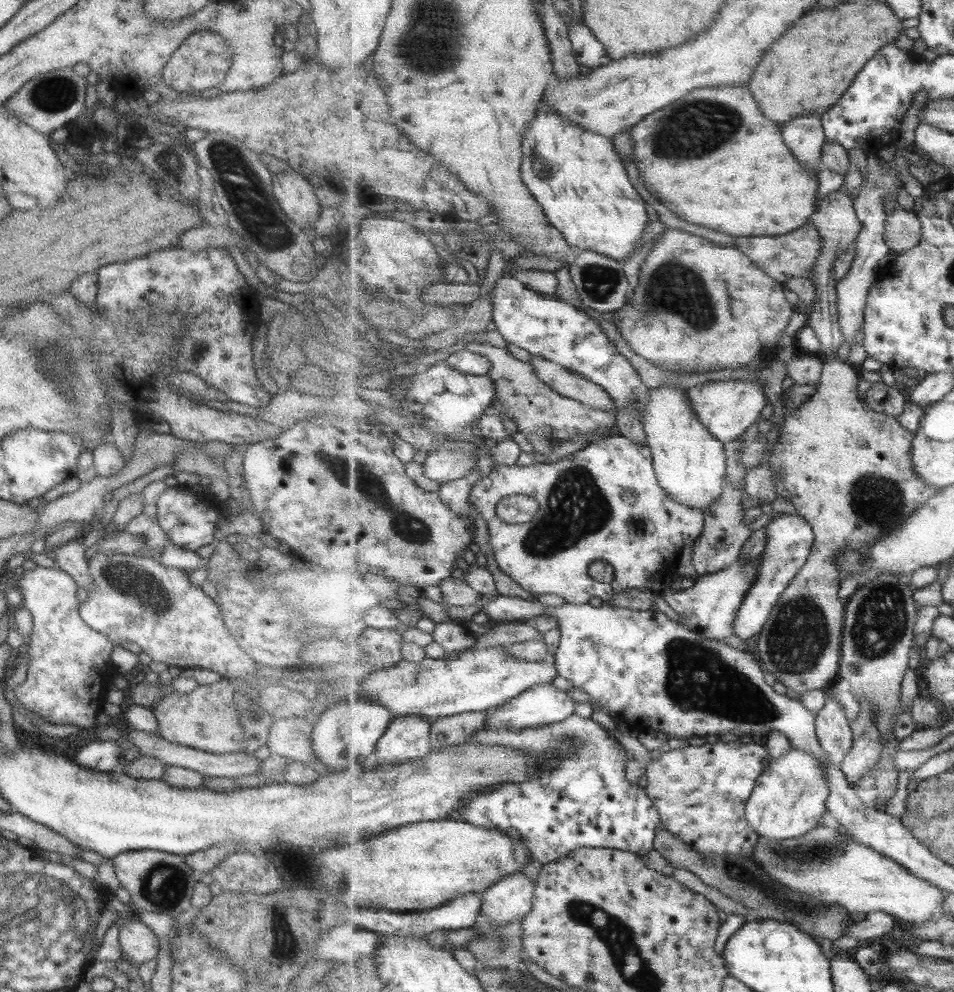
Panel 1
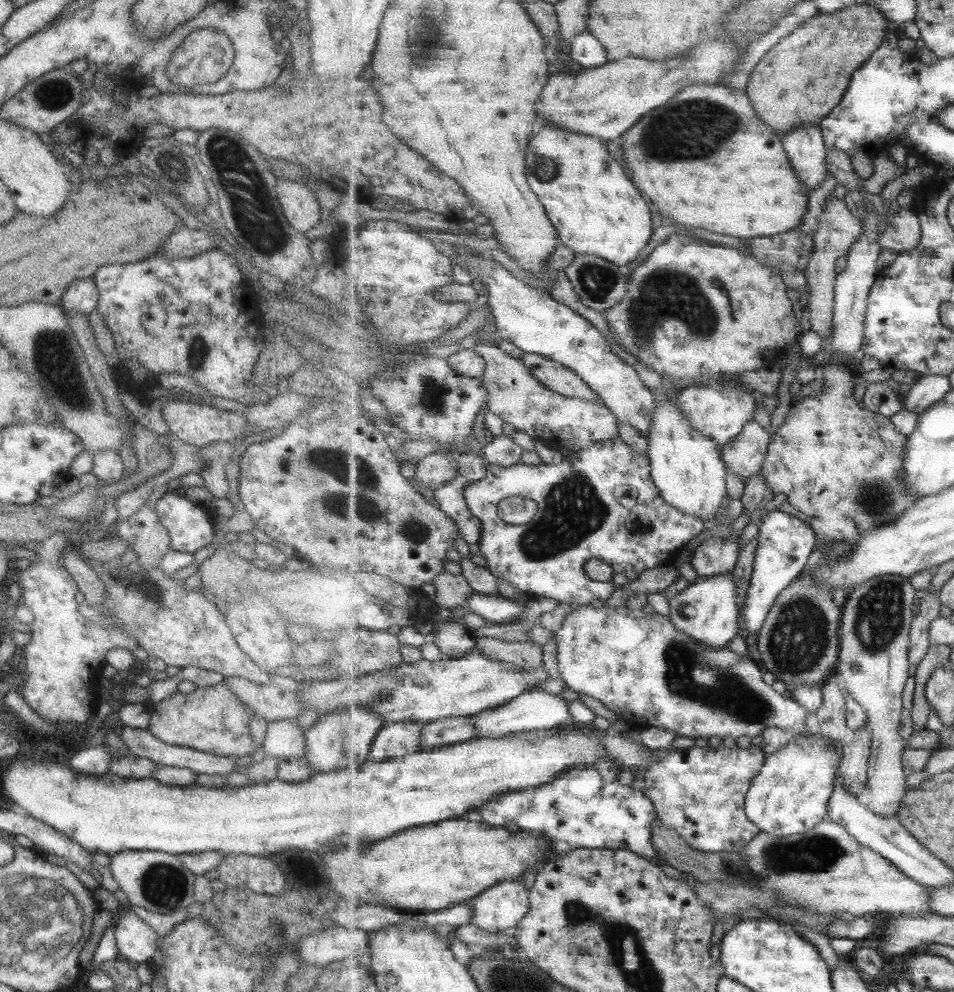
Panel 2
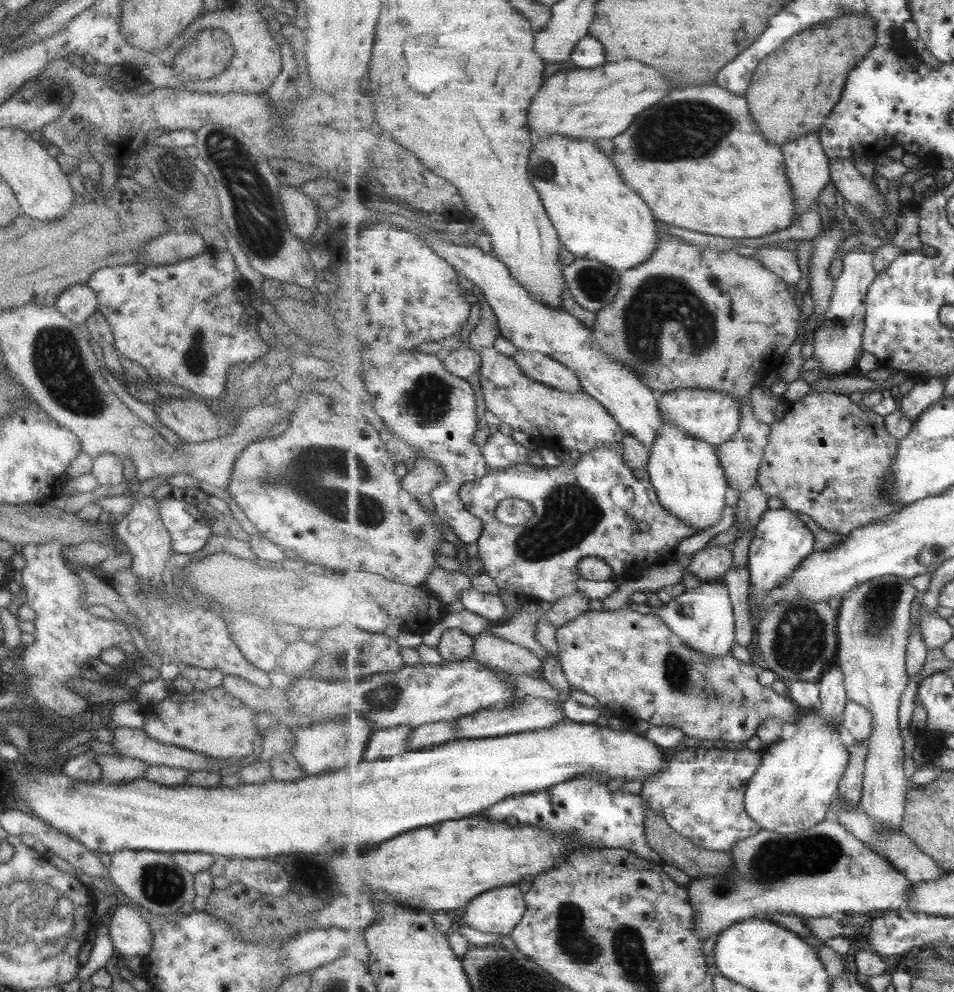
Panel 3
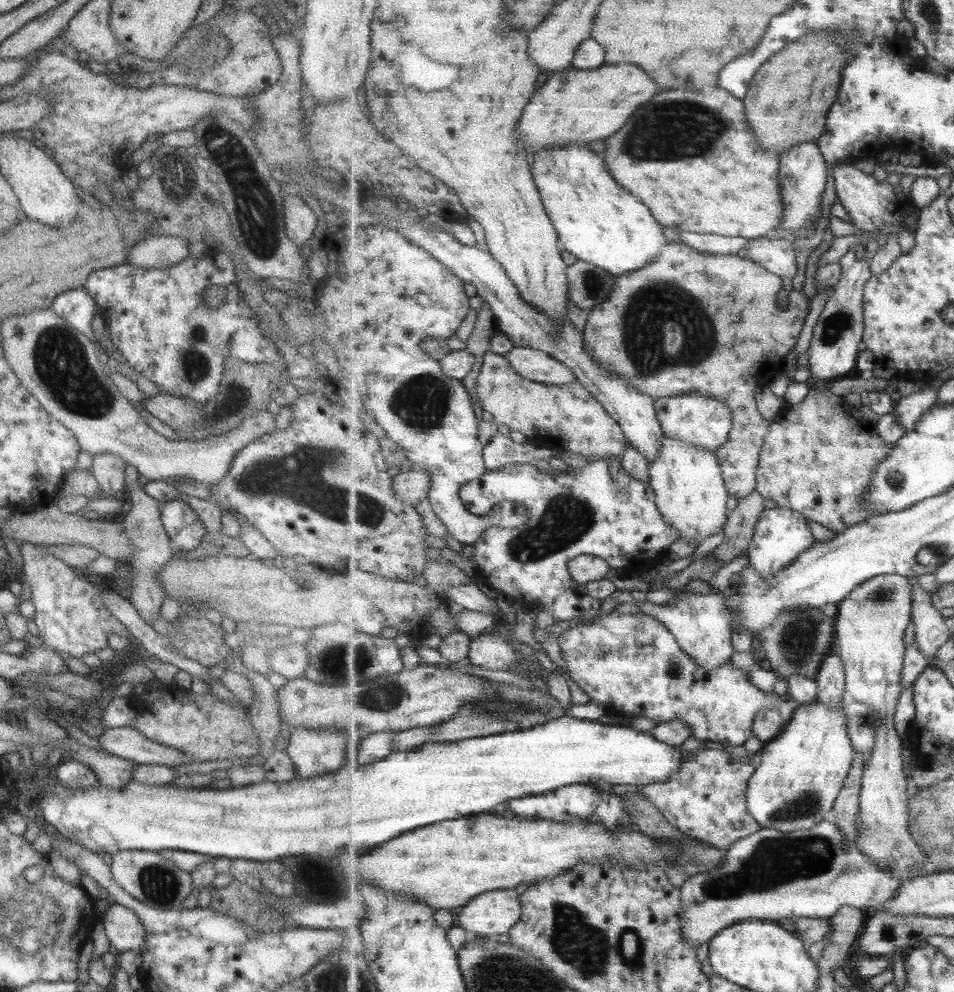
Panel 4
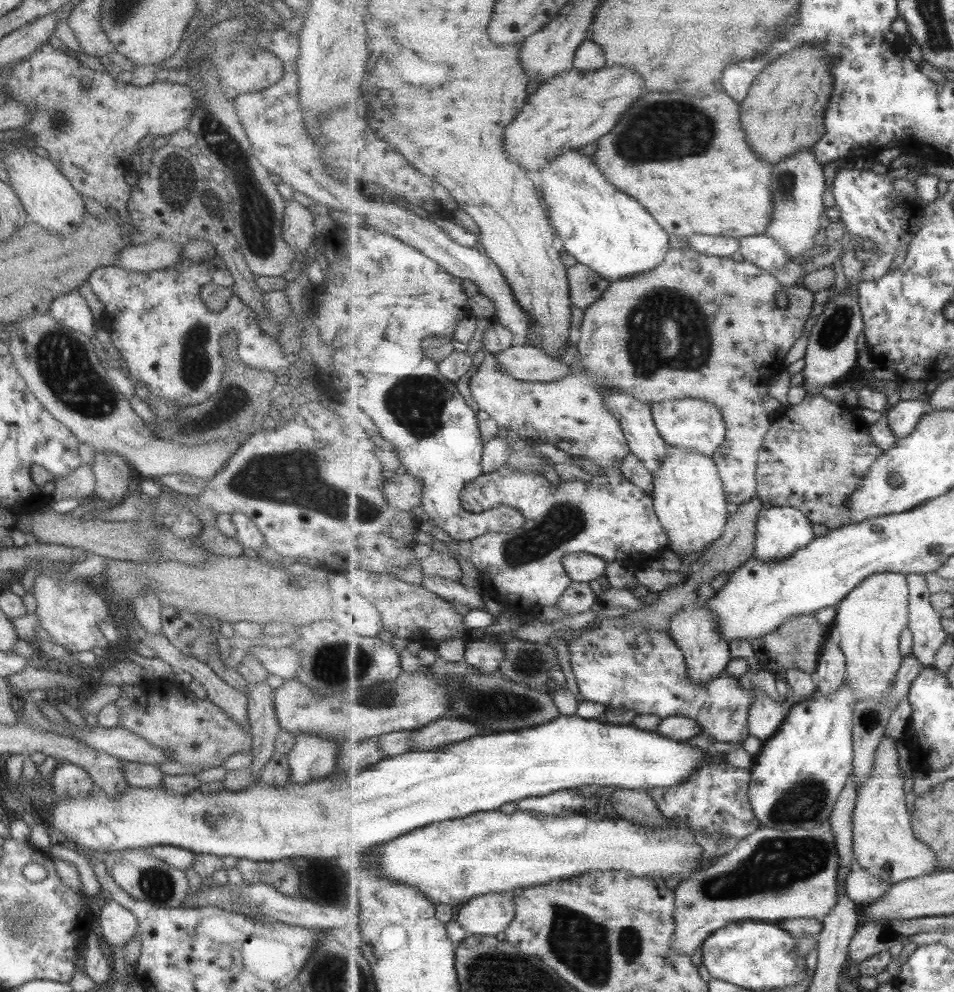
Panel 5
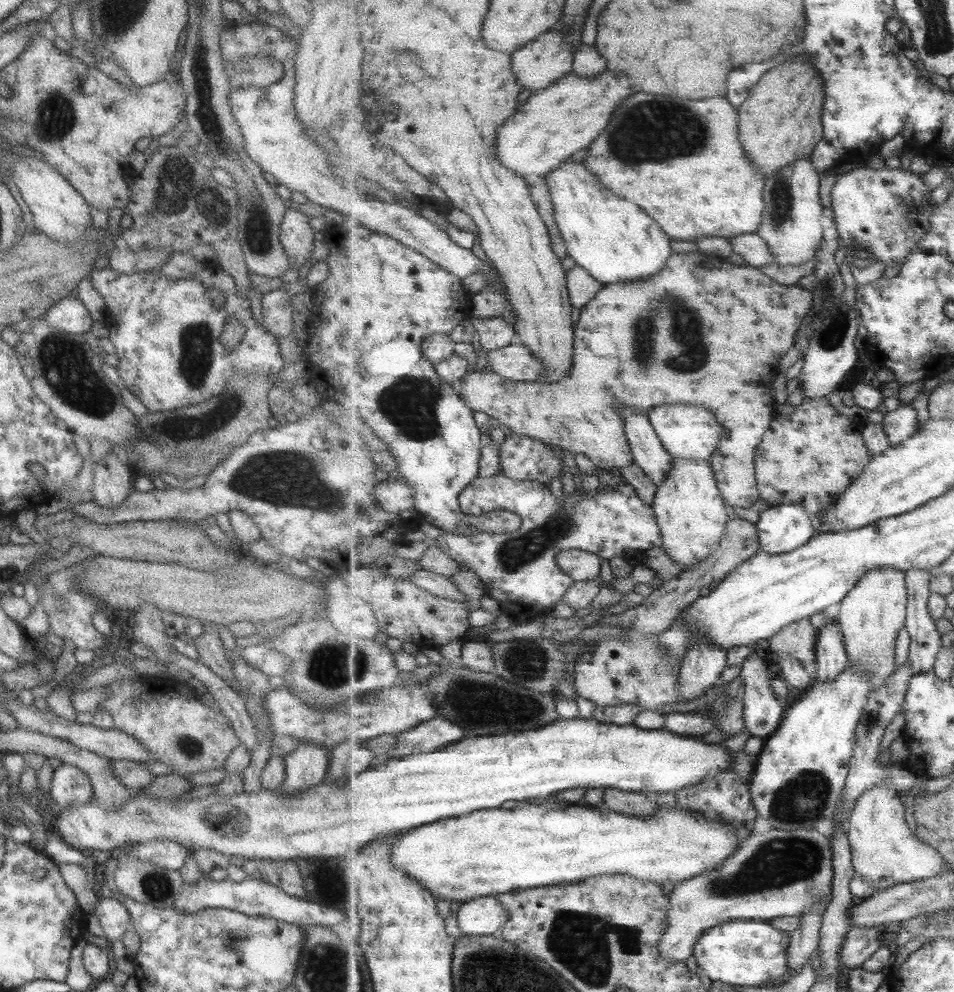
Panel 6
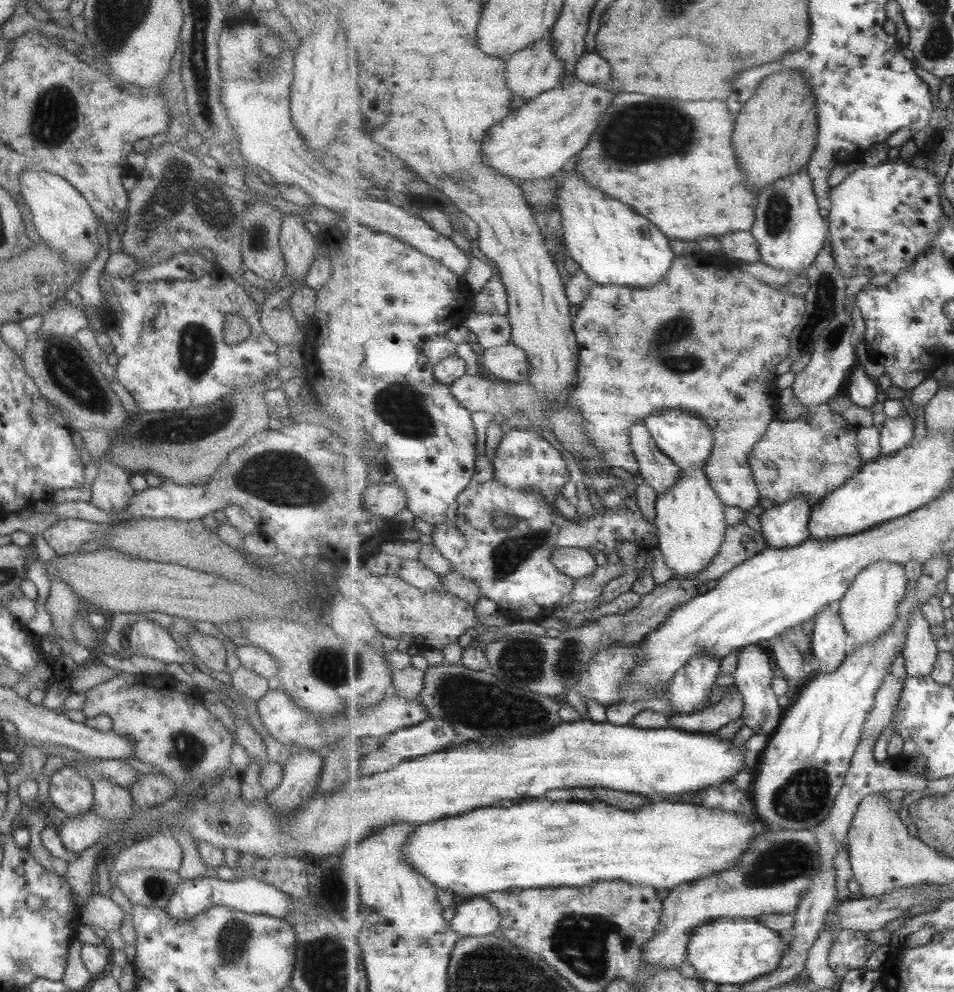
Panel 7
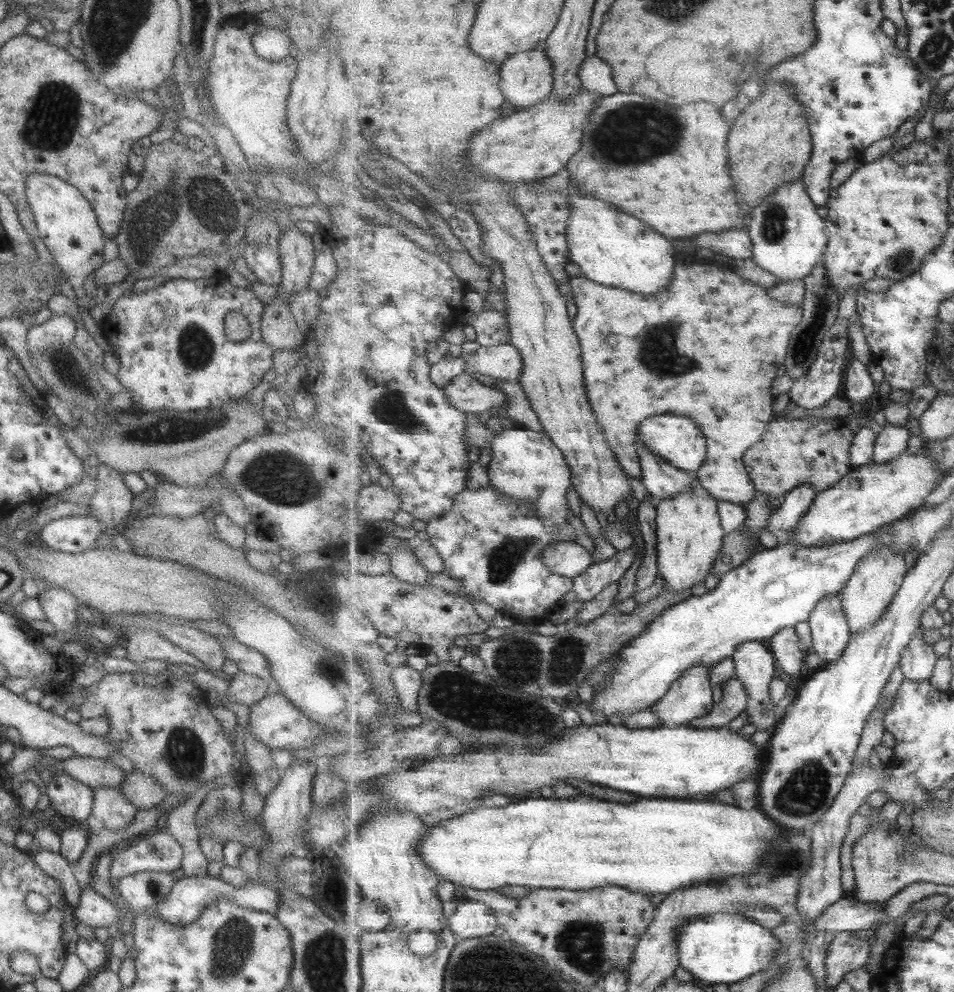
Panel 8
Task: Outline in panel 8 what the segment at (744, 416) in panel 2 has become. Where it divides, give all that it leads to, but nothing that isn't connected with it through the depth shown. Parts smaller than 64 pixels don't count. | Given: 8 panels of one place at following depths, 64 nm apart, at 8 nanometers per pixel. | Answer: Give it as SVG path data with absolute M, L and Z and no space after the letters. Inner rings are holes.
M665 413L643 420L637 435L653 453L665 458L671 465L686 473L698 472L707 461L707 437L701 427L689 417Z

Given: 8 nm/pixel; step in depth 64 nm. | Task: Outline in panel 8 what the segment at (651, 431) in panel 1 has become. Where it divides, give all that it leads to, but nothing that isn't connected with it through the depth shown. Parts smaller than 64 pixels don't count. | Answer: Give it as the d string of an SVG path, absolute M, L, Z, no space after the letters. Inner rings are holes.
M697 479L694 490L686 490L670 500L657 503L658 516L656 518L658 551L657 564L659 576L664 582L664 588L669 591L687 591L695 584L704 582L705 578L711 573L715 560L724 546L725 530L721 526L721 516L719 516L719 502L699 483Z

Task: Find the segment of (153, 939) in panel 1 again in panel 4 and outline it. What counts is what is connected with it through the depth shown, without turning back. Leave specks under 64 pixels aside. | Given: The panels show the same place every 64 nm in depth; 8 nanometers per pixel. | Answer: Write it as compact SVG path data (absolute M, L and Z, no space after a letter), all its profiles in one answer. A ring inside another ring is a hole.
M112 903L107 906L103 919L97 921L102 923L107 941L119 953L127 952L129 950L141 951L142 946L146 944L145 929L143 929L143 925L139 922L137 915L127 907Z

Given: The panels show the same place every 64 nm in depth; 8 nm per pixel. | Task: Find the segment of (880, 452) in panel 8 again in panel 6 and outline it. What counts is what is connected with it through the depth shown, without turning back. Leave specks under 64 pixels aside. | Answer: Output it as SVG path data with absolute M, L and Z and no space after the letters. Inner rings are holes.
M900 402L895 411L886 412L882 421L891 447L899 447L917 432L917 410L913 404Z

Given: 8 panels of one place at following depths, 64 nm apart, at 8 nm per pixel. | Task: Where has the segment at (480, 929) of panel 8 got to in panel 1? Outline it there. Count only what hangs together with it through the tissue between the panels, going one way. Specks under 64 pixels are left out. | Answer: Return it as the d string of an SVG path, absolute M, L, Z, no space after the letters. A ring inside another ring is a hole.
M519 871L509 875L482 895L481 915L485 915L493 925L507 925L515 919L523 919L533 910L537 882Z

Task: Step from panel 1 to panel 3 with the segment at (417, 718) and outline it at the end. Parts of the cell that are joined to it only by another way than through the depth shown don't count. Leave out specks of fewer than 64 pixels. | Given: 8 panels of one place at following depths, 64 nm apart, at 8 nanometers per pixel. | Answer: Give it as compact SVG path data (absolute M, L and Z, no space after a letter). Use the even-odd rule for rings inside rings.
M401 725L390 729L374 730L367 744L365 762L386 760L410 752L409 736L414 728L411 725Z

